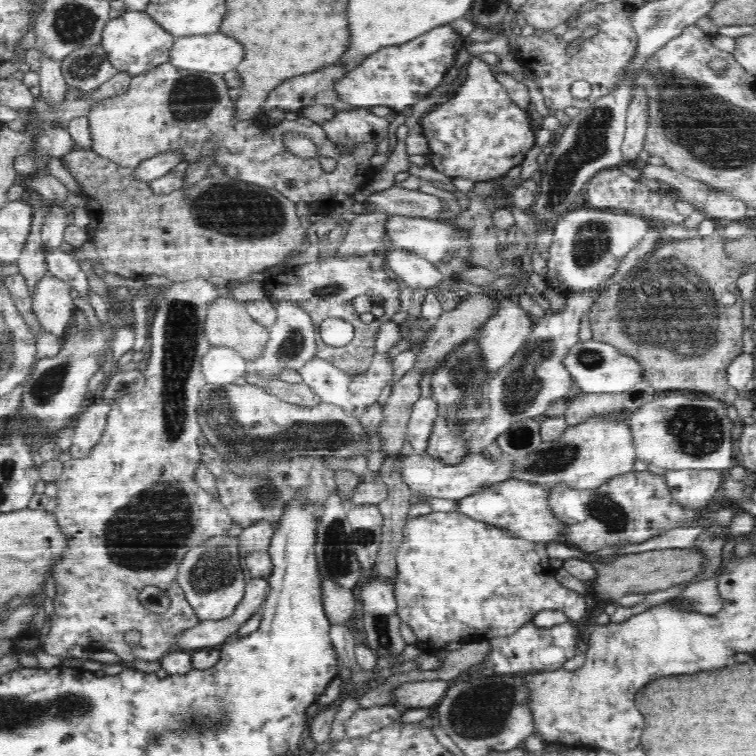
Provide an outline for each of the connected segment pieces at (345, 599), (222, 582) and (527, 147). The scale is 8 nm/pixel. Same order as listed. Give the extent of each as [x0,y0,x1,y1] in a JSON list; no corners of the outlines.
[[321,580,357,624],[178,534,247,621],[420,56,536,182]]

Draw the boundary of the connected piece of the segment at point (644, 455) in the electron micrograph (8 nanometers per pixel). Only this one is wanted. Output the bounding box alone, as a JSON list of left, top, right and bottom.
[630,391,734,472]

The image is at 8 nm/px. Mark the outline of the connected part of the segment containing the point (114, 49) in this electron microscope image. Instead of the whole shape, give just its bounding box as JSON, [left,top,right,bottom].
[100,9,175,76]

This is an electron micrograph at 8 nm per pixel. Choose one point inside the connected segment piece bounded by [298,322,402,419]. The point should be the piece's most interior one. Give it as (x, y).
(353, 393)

